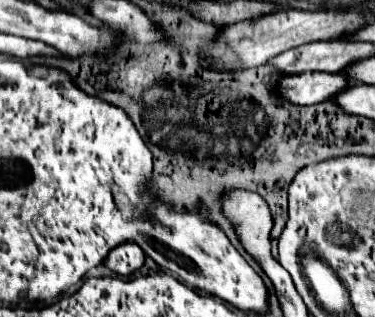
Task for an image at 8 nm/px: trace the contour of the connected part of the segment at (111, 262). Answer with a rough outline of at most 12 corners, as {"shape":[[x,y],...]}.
{"shape":[[138,244],[110,250],[104,266],[120,276],[140,270],[146,256]]}

